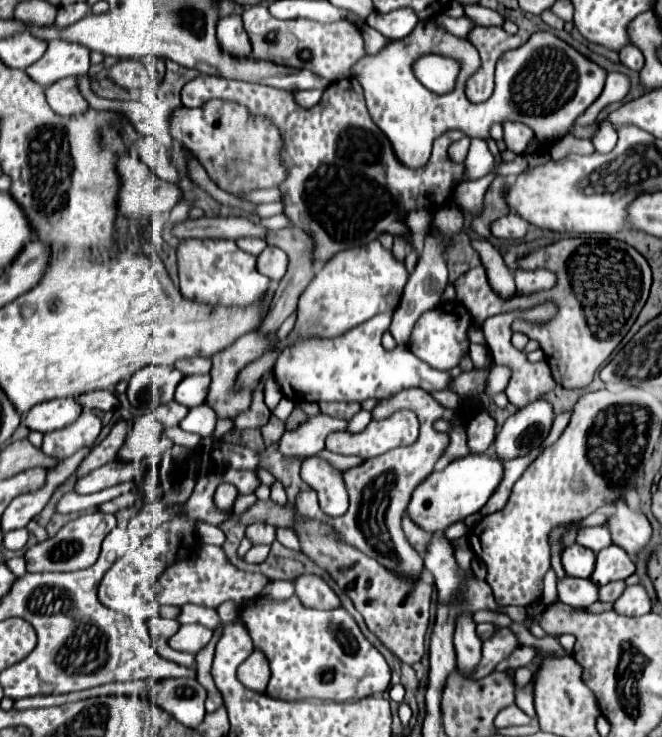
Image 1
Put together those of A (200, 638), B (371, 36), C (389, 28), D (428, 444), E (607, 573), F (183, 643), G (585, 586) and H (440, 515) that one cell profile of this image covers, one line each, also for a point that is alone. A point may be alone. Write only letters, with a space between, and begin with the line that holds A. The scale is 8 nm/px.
A F
B
C
D
E
G
H

